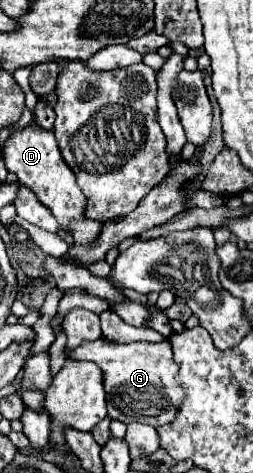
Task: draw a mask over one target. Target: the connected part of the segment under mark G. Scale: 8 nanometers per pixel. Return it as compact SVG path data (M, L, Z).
M96 339L90 343L82 343L78 349L70 351L72 359L88 359L94 361L104 371L106 385L106 403L108 415L112 419L124 423L148 423L154 427L162 427L172 423L180 403L184 401L184 389L176 383L178 363L172 359L172 345L168 339L160 343L108 343L104 339Z

